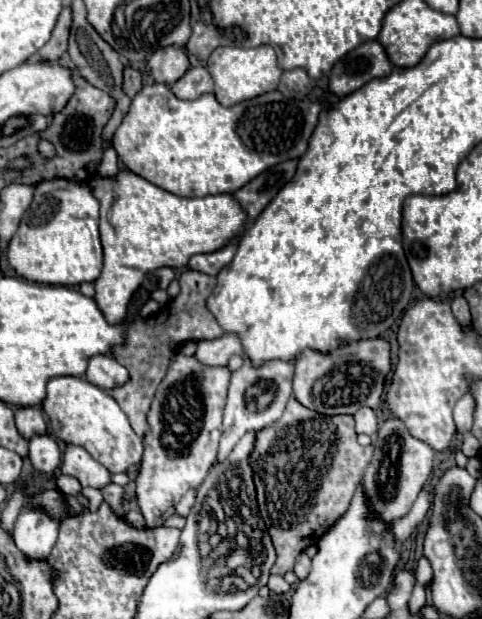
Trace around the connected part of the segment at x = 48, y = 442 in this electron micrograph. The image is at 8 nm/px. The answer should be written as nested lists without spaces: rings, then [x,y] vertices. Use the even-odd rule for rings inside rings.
[[[37,434],[29,440],[29,460],[37,470],[51,474],[61,462],[61,450],[49,434]]]

